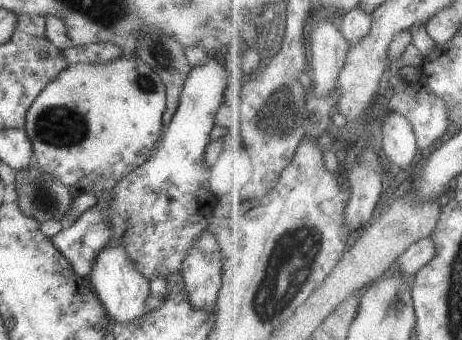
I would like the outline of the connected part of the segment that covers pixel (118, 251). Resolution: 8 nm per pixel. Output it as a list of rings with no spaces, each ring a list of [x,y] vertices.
[[[108,242],[95,256],[88,279],[112,323],[132,322],[148,312],[145,300],[149,293],[149,280],[137,269],[124,246],[110,245]]]

